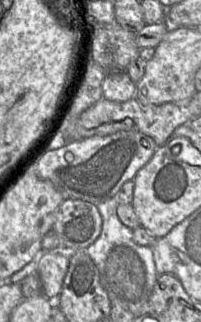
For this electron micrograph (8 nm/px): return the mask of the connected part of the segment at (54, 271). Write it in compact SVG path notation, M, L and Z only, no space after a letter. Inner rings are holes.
M45 254L38 264L37 274L43 285L43 295L47 298L59 296L65 275L68 270L69 258L64 254Z

